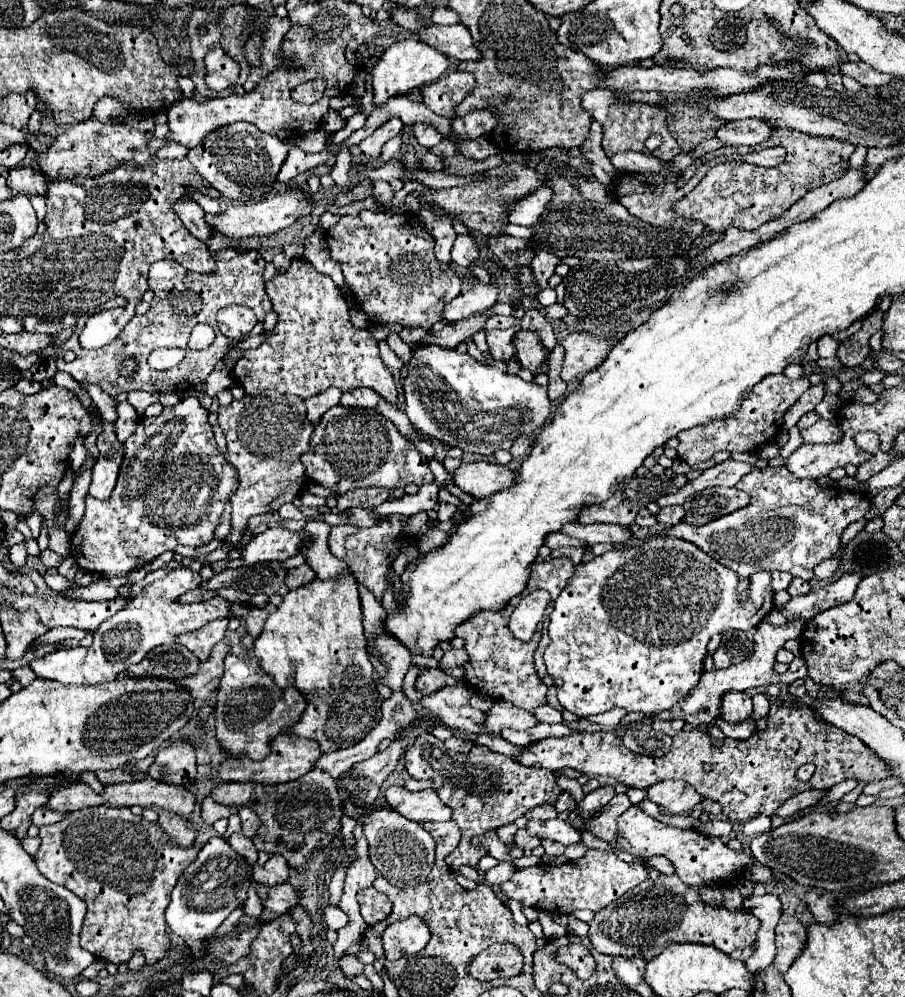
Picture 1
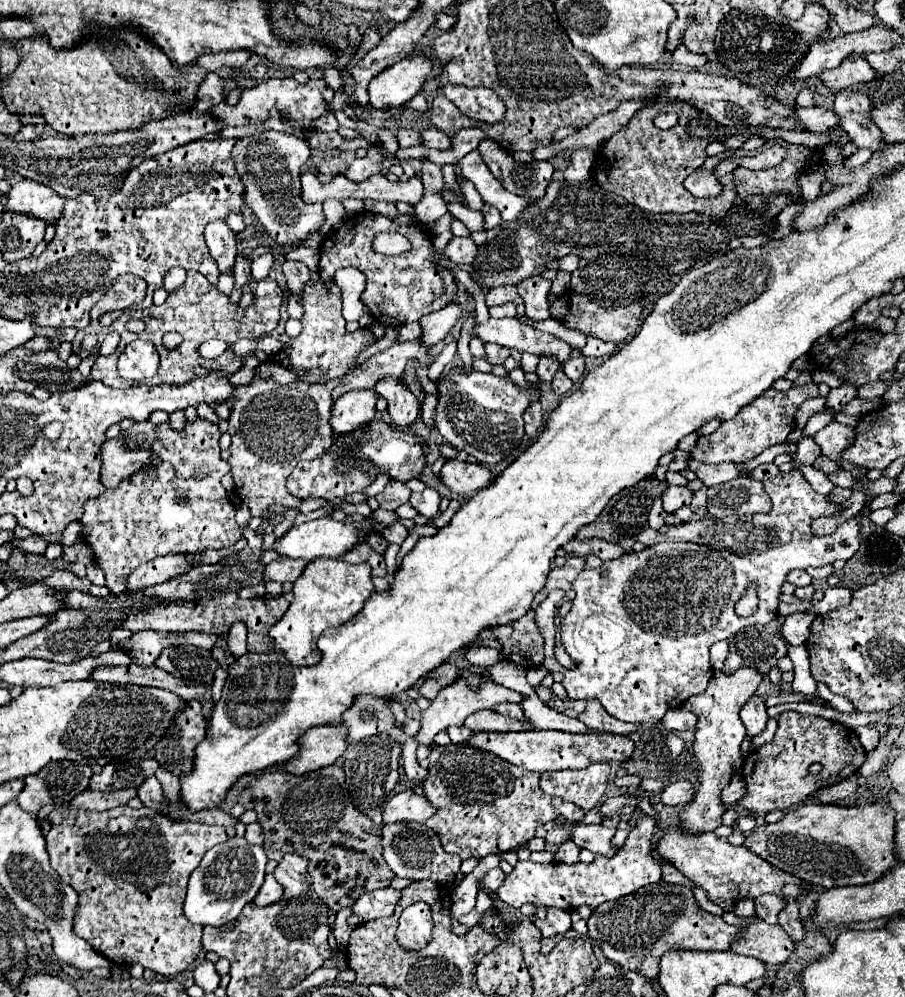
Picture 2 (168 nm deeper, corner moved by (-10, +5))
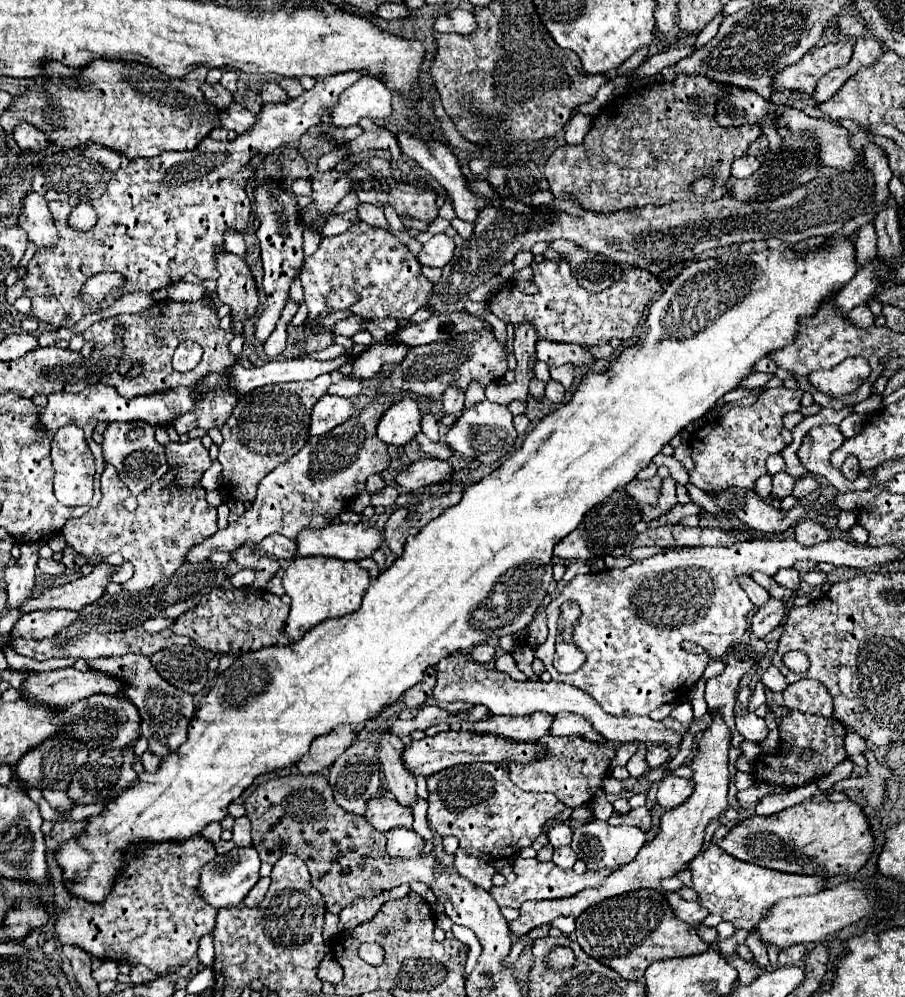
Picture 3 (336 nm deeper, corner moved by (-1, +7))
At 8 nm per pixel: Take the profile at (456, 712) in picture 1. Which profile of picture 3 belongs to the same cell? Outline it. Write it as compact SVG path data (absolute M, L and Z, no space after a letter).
M533 712L527 716L493 716L489 720L481 722L455 722L449 728L457 732L475 732L475 734L495 734L495 736L507 736L511 740L537 740L545 736L551 728L551 720L555 720L553 714L547 712Z

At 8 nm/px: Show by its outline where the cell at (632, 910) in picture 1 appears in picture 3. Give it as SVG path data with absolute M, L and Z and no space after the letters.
M631 892L627 896L615 896L609 900L603 900L591 908L587 908L577 920L577 942L581 944L581 948L595 960L603 962L607 968L619 972L619 976L623 976L625 980L641 980L643 972L649 964L657 962L657 960L667 960L667 958L681 958L681 956L693 956L693 954L703 954L709 944L705 944L695 928L691 924L685 924L681 920L675 918L673 910L669 908L667 900L657 894L657 892Z

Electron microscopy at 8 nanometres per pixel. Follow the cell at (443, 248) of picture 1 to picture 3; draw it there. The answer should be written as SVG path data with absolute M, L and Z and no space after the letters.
M449 388L449 390L445 392L445 400L443 400L441 412L443 412L443 414L459 414L459 412L465 408L463 402L465 402L465 394Z

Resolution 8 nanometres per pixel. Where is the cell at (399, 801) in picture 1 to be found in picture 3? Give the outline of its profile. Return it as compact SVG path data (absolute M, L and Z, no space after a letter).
M373 798L367 804L365 820L379 832L389 832L391 828L411 828L413 814L409 808L401 806L397 800L391 798Z

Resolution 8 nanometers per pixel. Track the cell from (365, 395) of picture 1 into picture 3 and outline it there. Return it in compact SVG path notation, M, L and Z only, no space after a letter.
M321 396L315 402L313 414L311 414L311 428L309 436L321 436L351 418L355 412L355 406L351 400L341 398L341 396Z

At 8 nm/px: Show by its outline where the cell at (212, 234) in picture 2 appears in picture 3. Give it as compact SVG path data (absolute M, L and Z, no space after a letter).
M219 252L217 254L217 270L219 270L219 280L217 280L217 298L231 308L231 318L233 322L247 322L259 308L259 290L255 286L255 278L247 266L247 262L235 254L229 252Z

